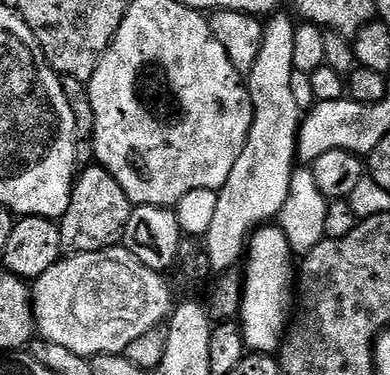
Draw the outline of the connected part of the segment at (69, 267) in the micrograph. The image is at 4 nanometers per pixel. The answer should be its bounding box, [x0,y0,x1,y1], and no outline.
[32,246,171,358]

